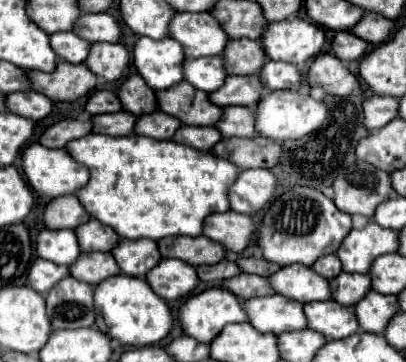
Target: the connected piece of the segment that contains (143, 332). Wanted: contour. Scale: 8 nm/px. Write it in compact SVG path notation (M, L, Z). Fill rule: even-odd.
M116 275L108 277L108 281L100 281L96 285L96 325L102 333L110 339L120 341L122 345L154 345L162 341L172 329L172 313L164 299L160 299L146 283L146 279L130 277L130 275Z

